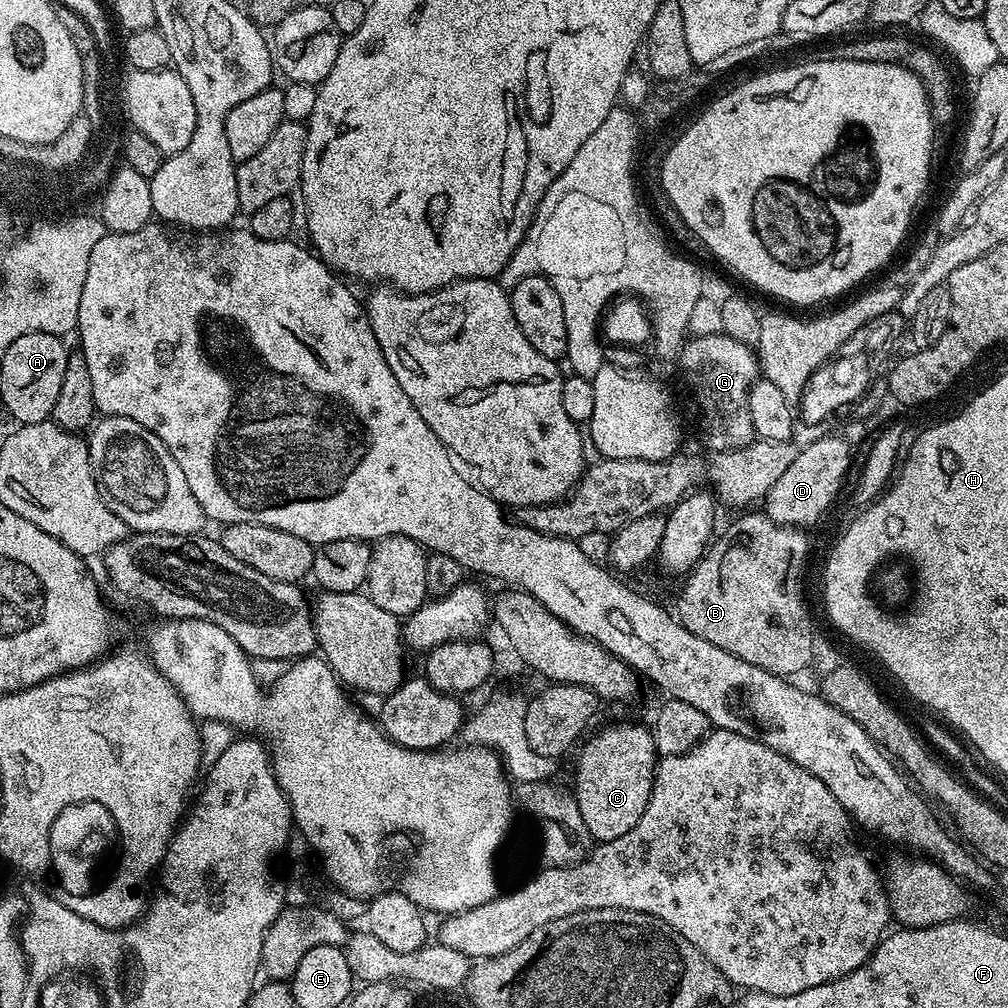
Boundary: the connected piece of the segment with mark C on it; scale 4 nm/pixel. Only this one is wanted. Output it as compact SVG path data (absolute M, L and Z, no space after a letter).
M612 724L609 728L604 728L601 732L590 736L583 741L584 749L581 750L580 757L576 760L574 795L578 810L581 811L586 830L596 842L622 838L622 834L634 830L638 818L642 818L646 810L646 802L650 802L652 778L656 774L658 763L654 738L651 731L645 725L643 728L640 724Z

